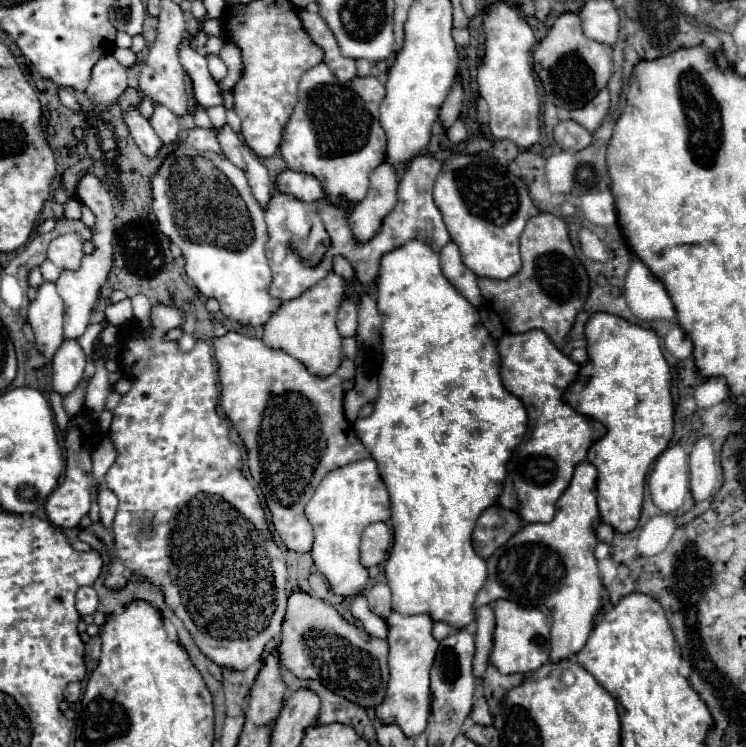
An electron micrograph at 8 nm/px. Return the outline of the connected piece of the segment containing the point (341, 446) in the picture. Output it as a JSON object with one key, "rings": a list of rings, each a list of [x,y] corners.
{"rings":[[[227,332],[223,338],[215,338],[213,346],[221,382],[219,404],[247,448],[249,472],[265,496],[267,508],[271,512],[271,522],[287,550],[307,554],[311,552],[313,544],[313,530],[303,514],[307,500],[313,496],[325,474],[371,456],[367,448],[363,448],[363,444],[353,432],[353,426],[343,414],[343,382],[355,376],[355,362],[351,358],[343,358],[333,374],[315,376],[305,368],[303,362],[283,350],[265,346],[265,342],[259,338]]]}

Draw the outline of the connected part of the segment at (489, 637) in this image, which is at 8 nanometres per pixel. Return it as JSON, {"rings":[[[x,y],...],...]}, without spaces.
{"rings":[[[481,606],[477,620],[475,620],[475,646],[477,646],[477,654],[473,660],[473,672],[477,678],[481,678],[481,674],[485,672],[487,666],[487,658],[491,652],[491,644],[493,644],[493,626],[495,626],[495,616],[493,616],[493,608],[491,606]]]}

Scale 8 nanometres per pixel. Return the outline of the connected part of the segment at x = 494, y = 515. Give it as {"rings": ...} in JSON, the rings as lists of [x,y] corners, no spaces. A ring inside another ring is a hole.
{"rings":[[[489,506],[475,524],[473,550],[481,558],[489,558],[495,548],[503,546],[519,528],[521,520],[515,512],[503,510],[499,506]]]}

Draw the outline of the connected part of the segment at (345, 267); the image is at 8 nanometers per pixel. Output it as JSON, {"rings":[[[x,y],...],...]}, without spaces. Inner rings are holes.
{"rings":[[[341,256],[333,258],[333,272],[335,272],[337,276],[341,276],[347,284],[349,284],[351,278],[353,278],[353,268],[351,268],[351,264],[349,264],[345,258],[341,258]]]}

